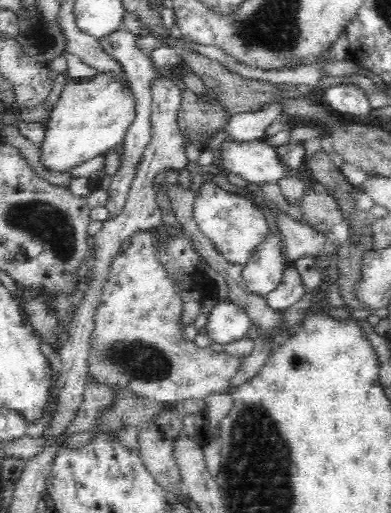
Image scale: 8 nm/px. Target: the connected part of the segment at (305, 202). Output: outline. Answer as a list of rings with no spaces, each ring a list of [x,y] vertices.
[[[313,190],[305,193],[299,209],[306,219],[320,231],[330,231],[332,225],[345,219],[345,211],[335,195],[320,195]]]

